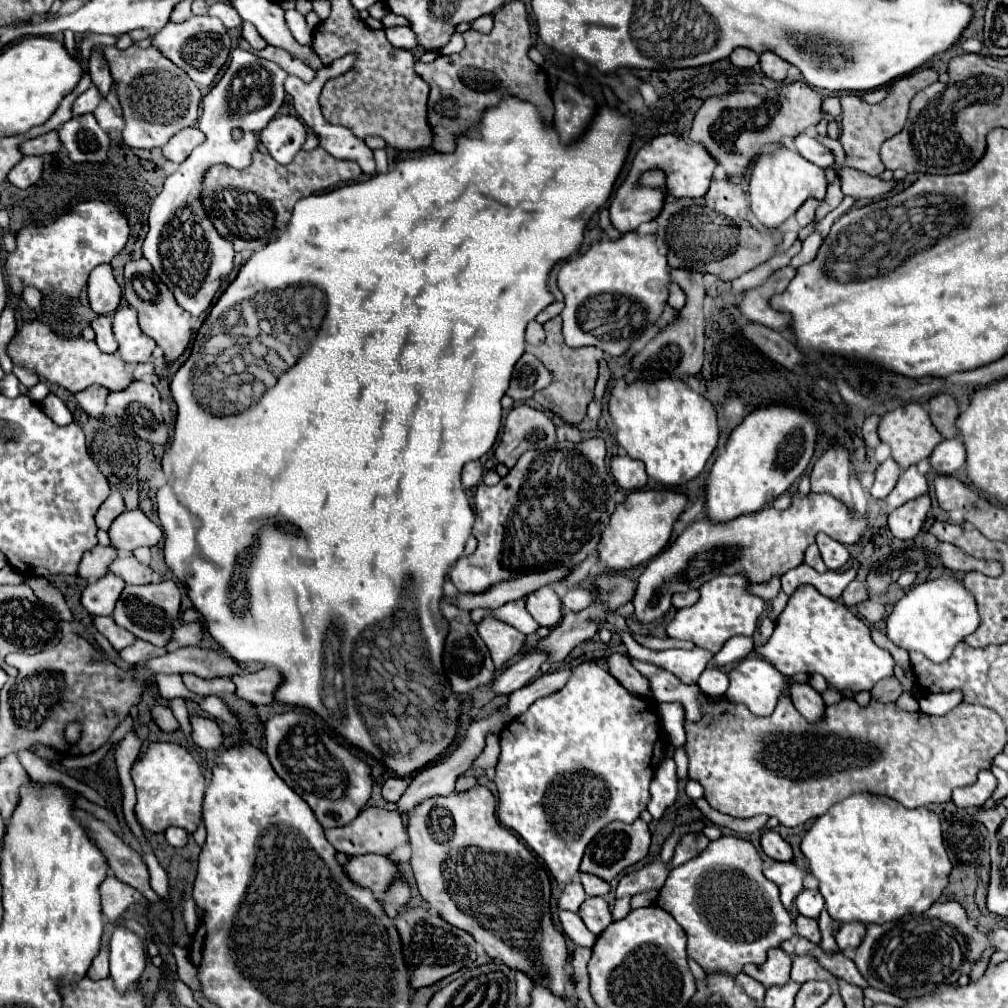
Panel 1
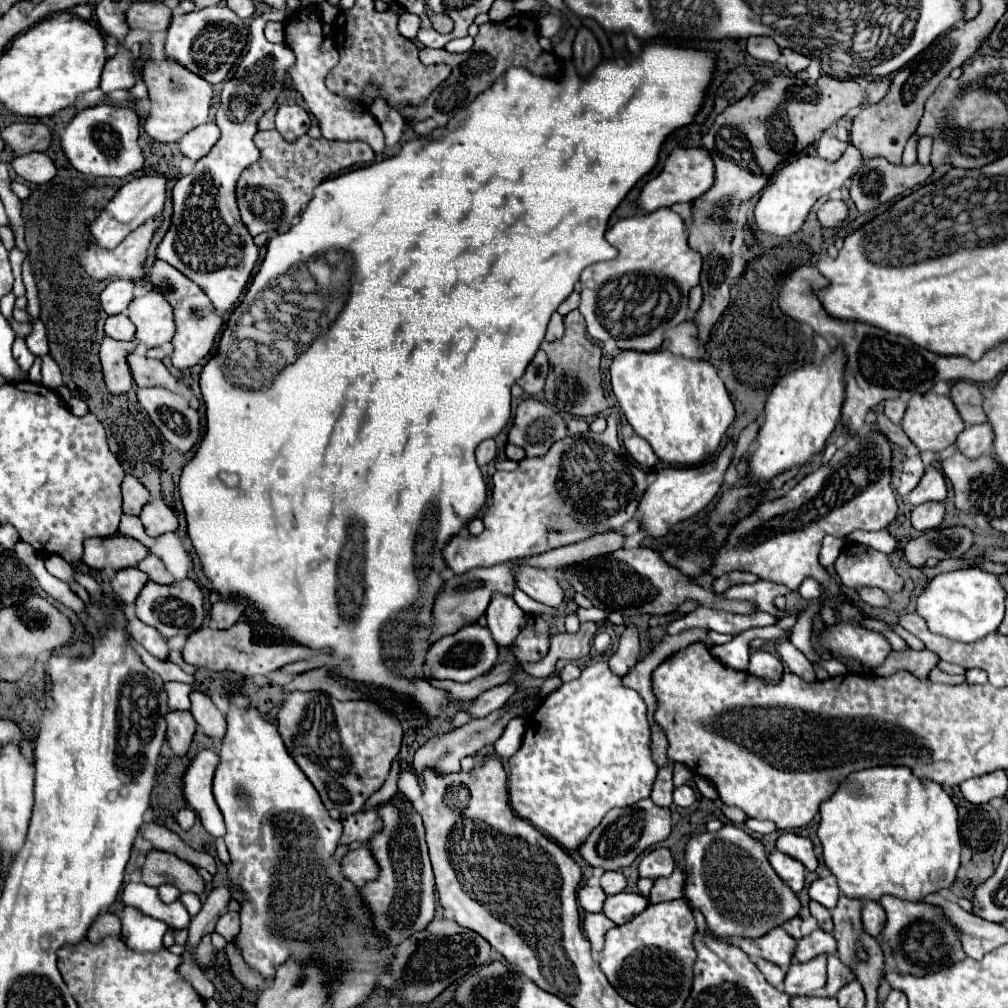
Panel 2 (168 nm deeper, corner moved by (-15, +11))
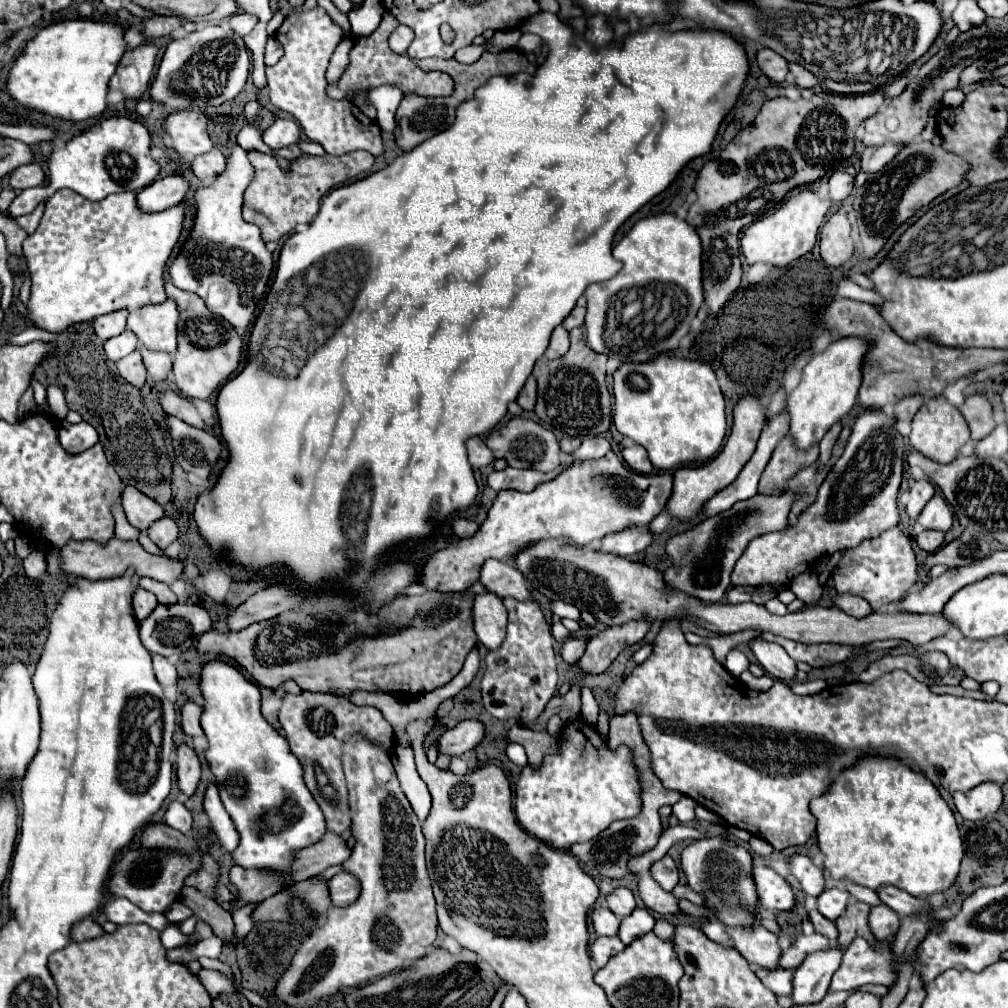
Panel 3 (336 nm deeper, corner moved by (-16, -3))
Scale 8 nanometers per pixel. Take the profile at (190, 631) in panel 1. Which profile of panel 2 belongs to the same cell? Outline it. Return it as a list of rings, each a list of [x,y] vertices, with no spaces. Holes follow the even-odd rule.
[[[219,600],[211,606],[211,624],[215,628],[229,628],[233,626],[247,610],[243,600]]]

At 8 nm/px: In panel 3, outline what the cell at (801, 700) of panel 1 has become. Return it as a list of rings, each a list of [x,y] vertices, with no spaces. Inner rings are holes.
[[[760,638],[752,640],[752,650],[758,658],[758,662],[762,664],[762,668],[778,678],[778,680],[786,680],[786,682],[796,682],[796,662],[788,656],[788,652],[784,648],[780,648],[778,644],[772,644],[772,642],[764,642]]]

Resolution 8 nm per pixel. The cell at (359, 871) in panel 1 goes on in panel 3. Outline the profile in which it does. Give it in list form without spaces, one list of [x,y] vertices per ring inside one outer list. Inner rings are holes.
[[[340,872],[328,882],[330,898],[336,906],[350,906],[360,896],[360,882],[350,872]]]

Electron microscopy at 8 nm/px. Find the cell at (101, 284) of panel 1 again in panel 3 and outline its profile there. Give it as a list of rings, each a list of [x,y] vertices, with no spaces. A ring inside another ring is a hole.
[[[116,310],[116,312],[110,312],[110,314],[98,316],[94,320],[96,334],[102,340],[108,340],[108,338],[112,338],[116,334],[122,334],[126,330],[126,316],[128,316],[128,310]]]

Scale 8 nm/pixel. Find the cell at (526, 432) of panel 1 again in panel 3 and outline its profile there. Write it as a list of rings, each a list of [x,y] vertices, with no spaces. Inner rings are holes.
[[[512,418],[502,430],[492,432],[486,444],[496,458],[506,458],[512,468],[532,468],[540,472],[552,472],[560,466],[560,444],[556,436],[534,420]]]

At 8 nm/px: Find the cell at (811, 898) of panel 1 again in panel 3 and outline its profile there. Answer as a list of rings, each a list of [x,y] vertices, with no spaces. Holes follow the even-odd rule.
[[[842,888],[824,890],[822,896],[818,898],[818,912],[824,914],[828,920],[836,920],[844,912],[848,896],[850,894],[846,890],[842,890]]]

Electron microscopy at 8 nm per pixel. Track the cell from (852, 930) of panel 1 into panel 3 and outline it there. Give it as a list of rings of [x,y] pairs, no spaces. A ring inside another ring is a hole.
[[[882,904],[882,906],[872,908],[868,924],[870,924],[870,930],[876,936],[876,940],[886,942],[898,932],[900,916],[896,916],[896,912],[892,912],[886,904]]]

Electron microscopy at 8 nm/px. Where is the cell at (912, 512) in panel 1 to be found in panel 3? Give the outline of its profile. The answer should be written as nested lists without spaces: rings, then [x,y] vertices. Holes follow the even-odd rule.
[[[924,530],[922,534],[916,536],[916,542],[918,542],[918,546],[920,546],[922,550],[934,552],[934,550],[938,550],[938,548],[942,546],[942,542],[944,542],[944,532],[940,532],[940,530]]]

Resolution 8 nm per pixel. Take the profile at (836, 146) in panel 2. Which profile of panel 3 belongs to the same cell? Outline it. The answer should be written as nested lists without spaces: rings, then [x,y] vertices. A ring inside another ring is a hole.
[[[832,170],[828,174],[828,182],[830,182],[830,198],[834,202],[840,202],[850,194],[854,178],[844,170]]]

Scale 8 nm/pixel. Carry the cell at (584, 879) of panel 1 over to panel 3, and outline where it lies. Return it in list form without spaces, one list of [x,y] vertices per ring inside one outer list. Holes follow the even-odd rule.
[[[616,888],[612,894],[606,896],[606,906],[616,914],[616,916],[628,916],[634,908],[634,894],[628,888]]]

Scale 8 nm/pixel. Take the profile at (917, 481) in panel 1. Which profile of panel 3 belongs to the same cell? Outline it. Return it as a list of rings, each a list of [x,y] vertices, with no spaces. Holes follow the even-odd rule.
[[[936,494],[932,496],[932,500],[924,506],[924,510],[920,512],[920,516],[916,518],[924,528],[930,528],[930,530],[942,530],[942,532],[948,532],[950,526],[952,526],[952,512],[946,504],[946,500]]]

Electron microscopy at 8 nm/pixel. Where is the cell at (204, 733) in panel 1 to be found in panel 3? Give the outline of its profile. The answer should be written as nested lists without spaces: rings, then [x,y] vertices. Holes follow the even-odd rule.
[[[186,702],[182,706],[182,730],[188,736],[204,736],[200,726],[200,716],[202,716],[202,706],[194,702]]]

